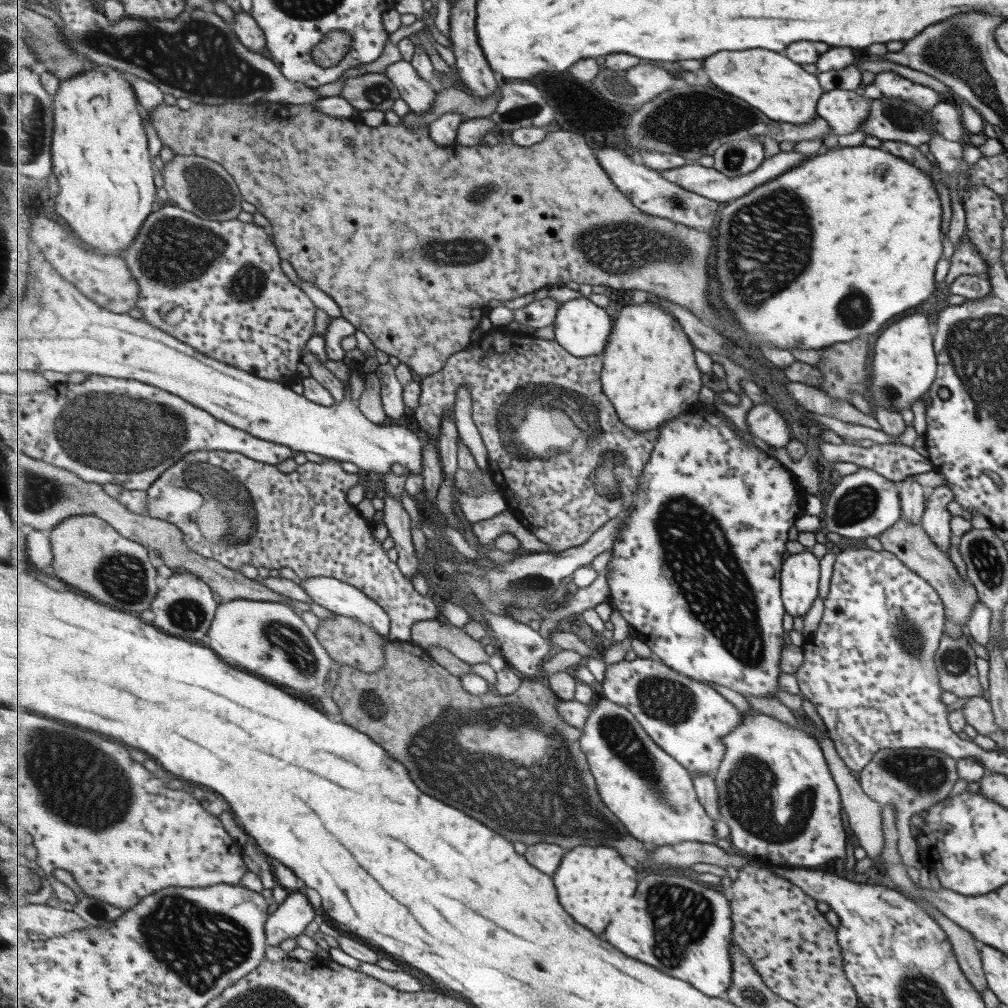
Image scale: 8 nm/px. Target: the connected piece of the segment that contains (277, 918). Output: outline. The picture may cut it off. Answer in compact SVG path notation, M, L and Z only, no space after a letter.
M289 891L288 897L267 919L268 944L281 946L283 940L301 936L313 920L319 921L319 913L305 894Z

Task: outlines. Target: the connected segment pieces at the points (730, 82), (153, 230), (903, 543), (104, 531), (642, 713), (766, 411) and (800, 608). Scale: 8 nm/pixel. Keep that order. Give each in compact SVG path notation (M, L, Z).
M751 50L751 52L719 52L719 56L711 56L703 62L703 68L707 74L701 74L703 78L709 78L715 88L719 88L729 94L739 96L751 106L762 110L768 117L782 123L802 125L810 123L817 116L817 102L824 91L818 83L818 77L799 68L790 58L783 56L781 52L772 50Z
M175 204L165 205L150 214L150 218L143 223L132 246L122 252L122 257L126 260L128 268L133 273L137 283L139 283L139 287L141 287L141 298L139 298L136 307L142 313L141 318L145 319L149 324L161 328L167 334L189 344L211 358L216 358L231 366L241 368L255 376L287 384L291 384L297 378L300 378L299 362L302 362L303 349L305 349L307 340L315 335L315 327L317 326L315 315L317 315L318 308L313 304L313 300L306 292L301 288L297 288L289 280L289 276L283 272L283 268L281 268L281 260L283 258L278 246L274 243L273 236L271 236L266 227L255 225L255 223L241 222L238 219L223 221L205 220Z
M898 518L893 526L884 530L877 538L883 550L895 555L911 572L920 576L935 590L944 606L944 616L964 627L971 614L970 610L978 601L976 590L968 579L963 580L959 576L956 566L948 555L935 548L935 544L931 544L931 539L920 523L913 524Z
M75 515L69 517L63 523L58 523L49 533L50 542L53 544L53 568L57 570L57 576L65 580L71 586L81 588L83 592L89 592L93 598L107 602L113 608L123 608L129 612L143 612L151 605L158 595L157 563L149 556L149 549L138 541L124 537L114 526L97 515Z
M656 657L606 665L602 684L603 696L634 713L655 742L683 764L692 779L699 774L715 776L727 752L724 736L744 721L745 713L717 690L677 672Z
M771 404L756 405L748 412L746 422L752 439L759 438L769 448L783 448L790 441L789 425Z
M810 549L787 557L787 564L783 564L783 604L787 604L789 616L802 617L807 612L811 602L818 595L819 573L818 560Z

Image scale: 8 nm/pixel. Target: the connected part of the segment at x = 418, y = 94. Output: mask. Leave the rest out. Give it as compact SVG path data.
M409 61L392 64L385 74L396 84L402 99L409 104L413 113L424 115L432 109L437 91L417 73Z

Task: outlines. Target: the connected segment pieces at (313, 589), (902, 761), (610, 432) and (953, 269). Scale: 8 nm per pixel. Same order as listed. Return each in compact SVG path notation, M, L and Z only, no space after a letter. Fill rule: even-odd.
M324 576L306 578L300 585L315 603L335 615L358 618L374 626L381 634L390 634L392 620L389 613L356 586Z
M927 748L881 749L871 757L869 763L856 774L858 784L868 798L875 802L893 805L897 829L897 852L907 867L919 870L922 863L916 851L916 842L911 835L909 819L914 814L927 810L928 806L948 796L957 778L956 761L939 750Z
M496 326L491 333L483 336L481 341L473 341L465 351L450 356L441 371L422 378L420 404L419 408L414 410L413 415L427 436L439 438L443 421L446 418L455 419L455 410L457 410L455 404L457 404L459 388L467 385L473 393L473 419L488 448L489 470L495 477L499 491L507 498L509 508L521 519L522 523L549 546L549 553L563 552L586 544L588 540L591 540L592 535L605 527L611 519L617 519L624 511L635 506L640 479L662 434L661 427L647 432L637 432L634 428L627 426L622 418L619 418L615 406L611 404L602 385L603 367L604 357L602 355L573 356L555 339L541 340L523 331L510 332L505 326L503 328ZM523 384L551 384L571 390L571 395L555 396L555 406L563 408L575 420L575 425L580 431L569 432L569 434L559 432L559 446L555 448L557 454L553 454L551 460L535 460L535 462L517 460L505 448L501 434L497 430L501 406L511 402L511 398L517 394L517 390Z
M967 241L961 243L959 249L953 251L950 263L948 263L948 272L943 282L949 286L961 274L977 276L981 273L986 273L983 259L978 255L974 246Z

